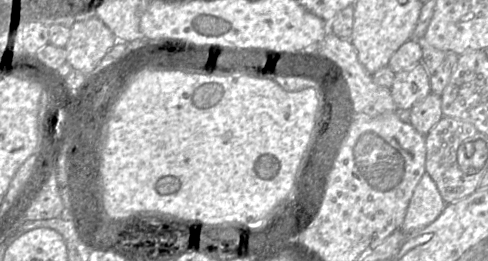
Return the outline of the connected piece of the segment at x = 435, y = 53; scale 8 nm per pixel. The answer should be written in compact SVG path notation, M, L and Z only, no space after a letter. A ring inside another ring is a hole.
M422 42L422 64L428 71L431 92L441 96L456 67L459 55Z

